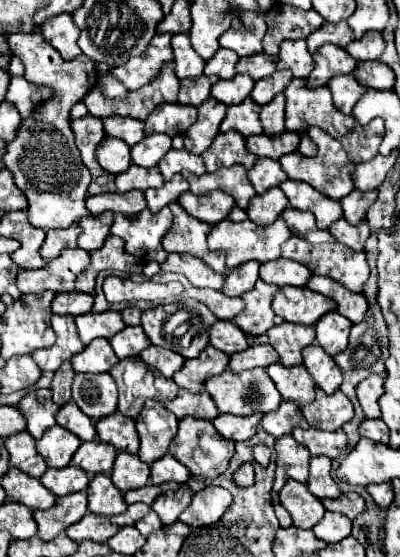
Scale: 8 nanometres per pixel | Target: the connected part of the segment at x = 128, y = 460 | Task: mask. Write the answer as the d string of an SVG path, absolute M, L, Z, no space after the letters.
M119 452L115 458L111 478L113 478L113 484L121 492L129 492L129 490L141 488L149 482L149 466L145 462L141 462L137 454Z

